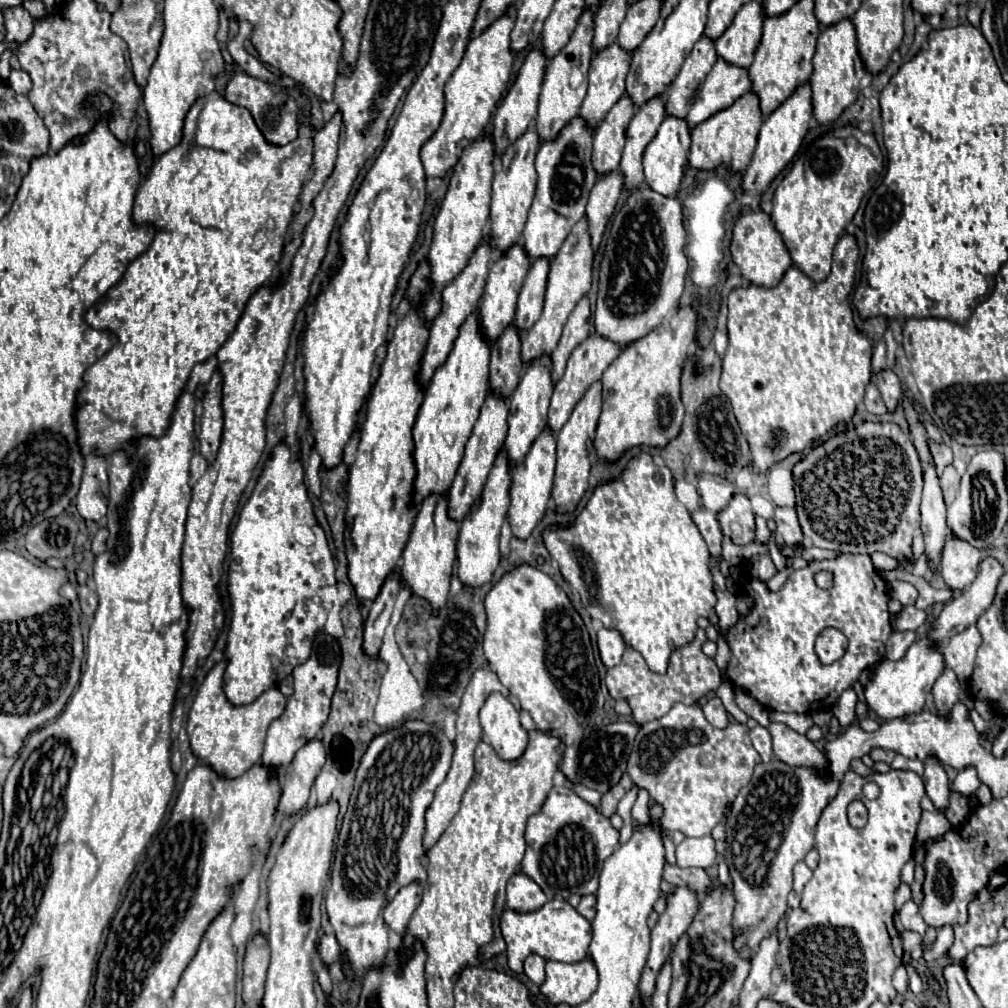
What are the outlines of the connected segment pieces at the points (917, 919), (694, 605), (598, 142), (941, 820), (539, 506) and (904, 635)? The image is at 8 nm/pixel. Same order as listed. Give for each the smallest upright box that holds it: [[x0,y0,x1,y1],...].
[[900,901,926,935],[542,453,716,673],[592,93,636,175],[918,811,952,843],[508,427,556,539],[886,631,916,661]]

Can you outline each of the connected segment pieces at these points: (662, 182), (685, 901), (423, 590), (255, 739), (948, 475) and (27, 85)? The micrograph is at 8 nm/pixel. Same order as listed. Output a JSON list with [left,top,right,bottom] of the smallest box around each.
[[642,115,690,195],[640,887,698,999],[400,493,458,611],[186,661,286,777],[940,465,960,505],[8,71,32,95]]

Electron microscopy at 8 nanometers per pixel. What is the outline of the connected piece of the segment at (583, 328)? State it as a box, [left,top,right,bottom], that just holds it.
[552,297,590,381]

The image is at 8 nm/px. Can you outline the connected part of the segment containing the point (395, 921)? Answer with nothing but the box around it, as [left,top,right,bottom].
[384,881,422,935]

